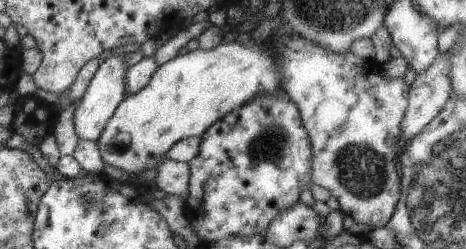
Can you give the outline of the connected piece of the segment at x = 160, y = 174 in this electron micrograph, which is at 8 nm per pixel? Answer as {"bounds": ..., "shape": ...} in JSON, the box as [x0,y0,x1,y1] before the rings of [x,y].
{"bounds":[154,158,189,204],"shape":[[[163,158],[154,171],[156,188],[163,190],[165,194],[179,197],[184,204],[188,189],[189,165],[181,161]]]}

